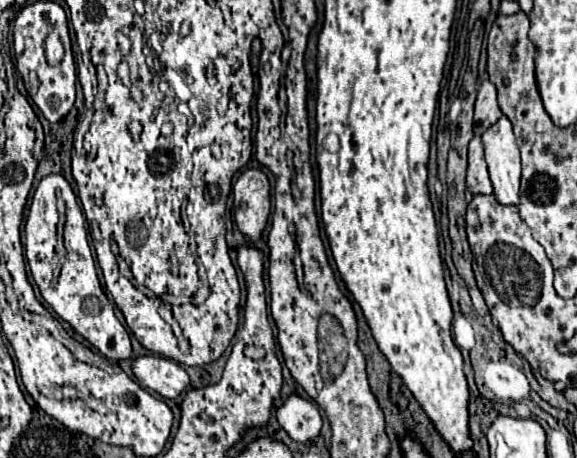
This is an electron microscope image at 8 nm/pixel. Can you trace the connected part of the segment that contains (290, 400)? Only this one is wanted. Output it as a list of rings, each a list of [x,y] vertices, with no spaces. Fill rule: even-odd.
[[[297,394],[290,395],[281,406],[277,406],[277,420],[297,442],[311,440],[311,436],[317,436],[317,430],[321,428],[321,414],[317,406]]]

